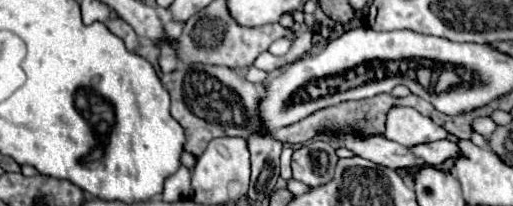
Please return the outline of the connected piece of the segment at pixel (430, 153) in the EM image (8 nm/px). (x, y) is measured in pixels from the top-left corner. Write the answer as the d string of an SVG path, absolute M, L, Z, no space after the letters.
M440 140L436 144L420 144L420 148L410 148L420 160L424 160L428 166L442 166L446 160L460 158L460 148L454 142Z

